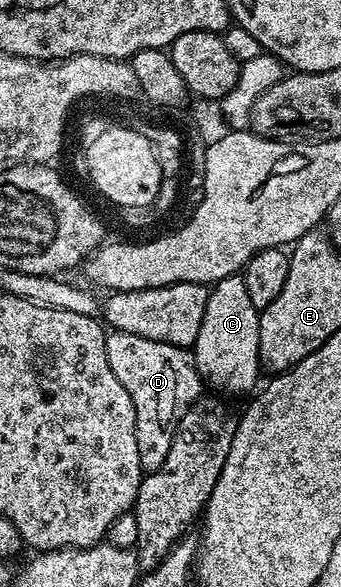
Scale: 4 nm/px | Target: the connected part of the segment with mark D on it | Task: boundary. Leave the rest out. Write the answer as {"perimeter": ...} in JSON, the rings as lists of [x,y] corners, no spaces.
{"perimeter":[[[112,330],[105,337],[106,360],[110,360],[110,368],[114,376],[118,376],[122,388],[130,392],[130,400],[134,400],[134,416],[136,417],[136,435],[138,436],[138,460],[141,471],[149,472],[158,469],[170,452],[175,430],[186,412],[201,397],[202,381],[196,365],[187,349],[171,346],[158,340],[146,340],[142,336],[134,336],[130,332]]]}

